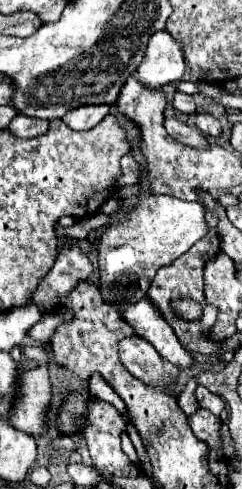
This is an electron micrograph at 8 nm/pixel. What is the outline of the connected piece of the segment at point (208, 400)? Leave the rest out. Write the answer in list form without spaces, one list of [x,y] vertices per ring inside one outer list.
[[[198,386],[198,388],[196,388],[196,398],[198,398],[200,406],[206,408],[206,410],[210,410],[214,416],[220,416],[220,412],[226,408],[226,402],[224,402],[220,396],[212,394],[212,392],[210,392],[208,388],[204,388],[204,386]]]

